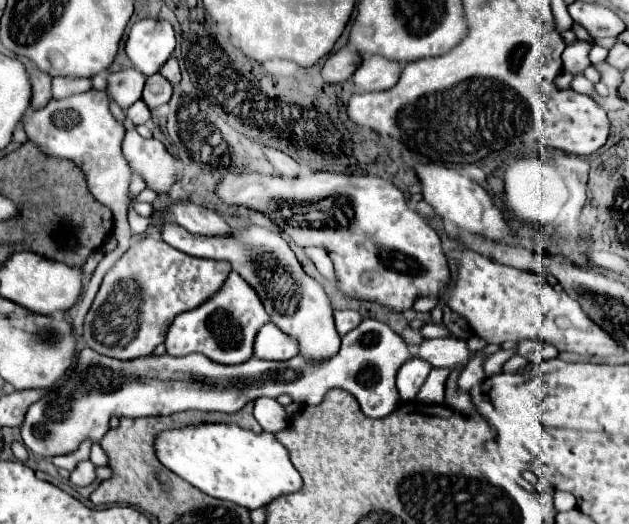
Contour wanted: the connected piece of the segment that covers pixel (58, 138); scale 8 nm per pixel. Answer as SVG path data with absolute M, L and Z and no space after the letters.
M87 91L79 95L71 95L67 99L53 99L43 109L27 109L25 111L25 133L27 139L33 141L39 151L47 157L61 157L73 161L85 175L87 187L93 197L103 201L105 207L111 209L114 218L114 233L118 240L117 253L105 254L96 267L91 281L95 288L101 284L104 274L115 264L128 249L131 230L127 221L127 187L129 187L129 165L121 153L121 141L125 137L125 127L115 121L109 111L109 97L105 91Z

